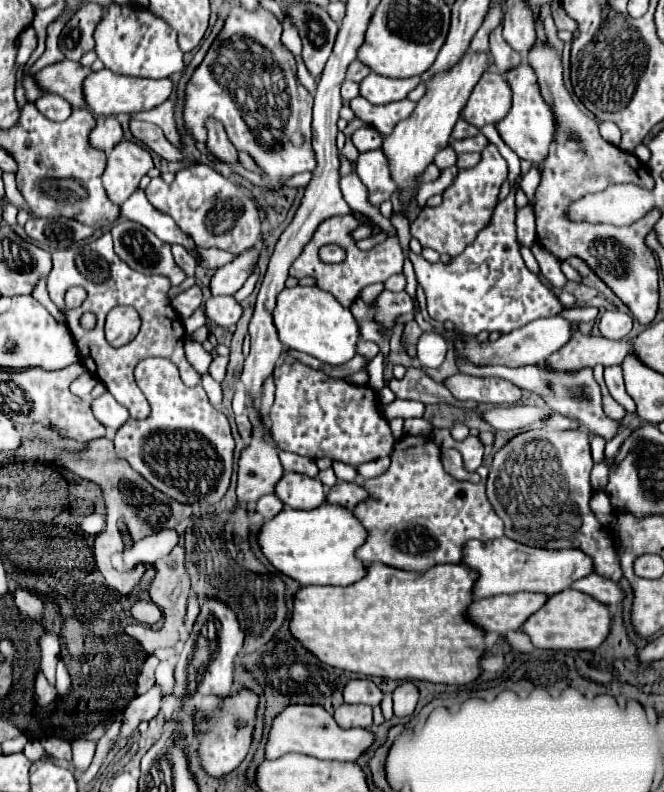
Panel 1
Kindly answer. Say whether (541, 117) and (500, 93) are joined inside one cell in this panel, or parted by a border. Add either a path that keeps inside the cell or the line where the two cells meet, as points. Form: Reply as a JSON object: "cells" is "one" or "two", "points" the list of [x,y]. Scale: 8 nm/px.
{"cells":"two","points":[[494,124],[500,122],[509,113],[509,110],[511,109],[511,87],[509,86],[507,80],[505,80],[504,75]]}

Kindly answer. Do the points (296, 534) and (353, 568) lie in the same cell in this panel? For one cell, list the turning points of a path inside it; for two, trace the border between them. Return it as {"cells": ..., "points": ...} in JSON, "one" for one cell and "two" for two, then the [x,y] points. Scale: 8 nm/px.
{"cells":"one","points":[[320,560]]}

